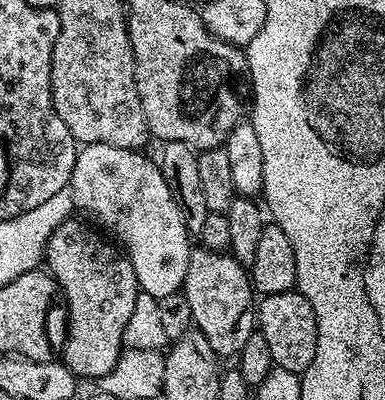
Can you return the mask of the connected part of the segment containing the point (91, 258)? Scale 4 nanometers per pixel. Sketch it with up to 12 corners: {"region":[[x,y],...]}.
{"region":[[90,223],[53,230],[45,268],[65,305],[61,363],[108,376],[140,290]]}

